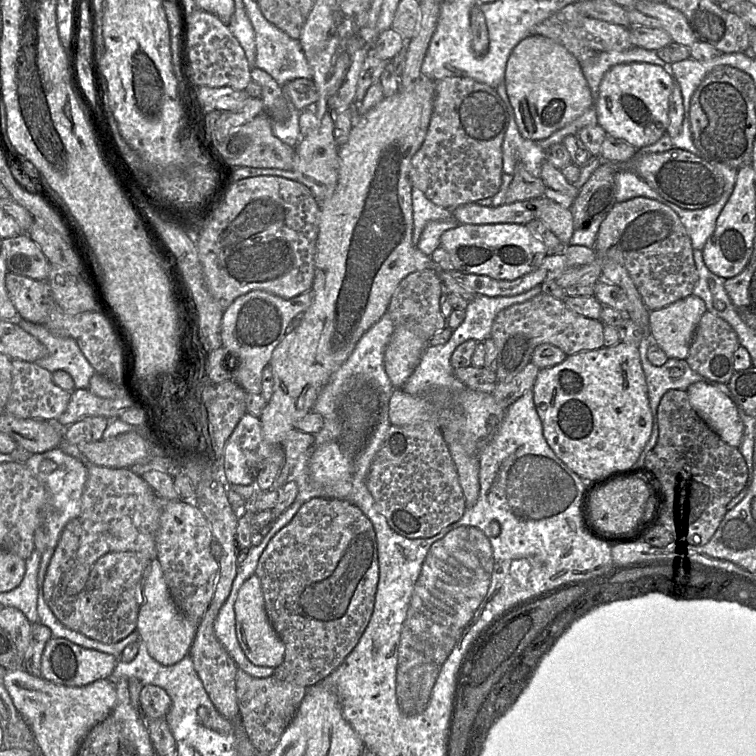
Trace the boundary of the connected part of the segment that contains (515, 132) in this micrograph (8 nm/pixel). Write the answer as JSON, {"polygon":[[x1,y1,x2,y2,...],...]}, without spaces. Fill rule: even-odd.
{"polygon":[[502,81,496,90,509,114,508,129,502,145,503,173,513,175,516,162,521,160,531,175,540,177,542,164,546,160,545,150,538,142,524,138,519,132,505,81]]}

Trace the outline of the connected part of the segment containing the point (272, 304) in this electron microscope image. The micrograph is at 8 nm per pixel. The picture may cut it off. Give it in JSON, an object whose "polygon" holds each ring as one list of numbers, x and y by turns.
{"polygon":[[312,289,290,299,282,298,263,290,253,290,237,297,224,310,221,320,222,347,230,353,229,357,236,357,238,360,237,366,230,370,232,381,240,385,247,393,261,394,262,372,269,365,274,349,287,332,293,328,293,323,296,319,299,319,310,307,313,296]]}

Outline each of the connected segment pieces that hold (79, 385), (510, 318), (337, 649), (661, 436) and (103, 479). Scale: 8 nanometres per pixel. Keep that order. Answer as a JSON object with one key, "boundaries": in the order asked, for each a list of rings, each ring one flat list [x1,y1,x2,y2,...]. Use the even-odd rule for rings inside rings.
{"boundaries":[[[19,317,16,322,47,348,47,356,35,362,38,366,51,373,56,370,63,370,72,377,75,389,88,389,90,378,96,371,74,339,57,337,43,324,36,324]],[[541,292,528,301,514,304,501,310,495,317,490,338,493,340,497,355,493,363,498,383,505,383,514,378,531,362,535,348,541,344,551,344,561,349,567,356,604,347,604,324,600,320,586,318,571,311,562,300]],[[313,498,303,503,293,519,270,540,260,556,255,573,261,583,268,619,285,646,284,660,280,666,274,669,273,676,278,680,305,688,311,687,331,674,344,661,357,645,370,621,379,581,378,550,374,527,365,514,347,500]],[[669,390,658,405,658,441,640,466,652,478,656,494,654,525,663,525,671,535,670,544,687,546,711,542,727,512,746,495,751,476,738,447,724,442,693,409,687,391]],[[87,463,87,480,81,497,81,512,78,517,81,524,79,547,71,568,71,579,66,586,70,597,78,595,85,587,93,564,102,556,111,552,136,552,150,560,156,559,156,536,159,529,161,498,151,489,141,476,129,468,108,468]]]}

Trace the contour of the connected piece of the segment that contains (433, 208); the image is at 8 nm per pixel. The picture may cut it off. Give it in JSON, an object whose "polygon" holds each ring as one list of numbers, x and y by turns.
{"polygon":[[412,188,413,235,412,242,417,246,422,231,430,221,456,220,450,209,431,202,422,191]]}

